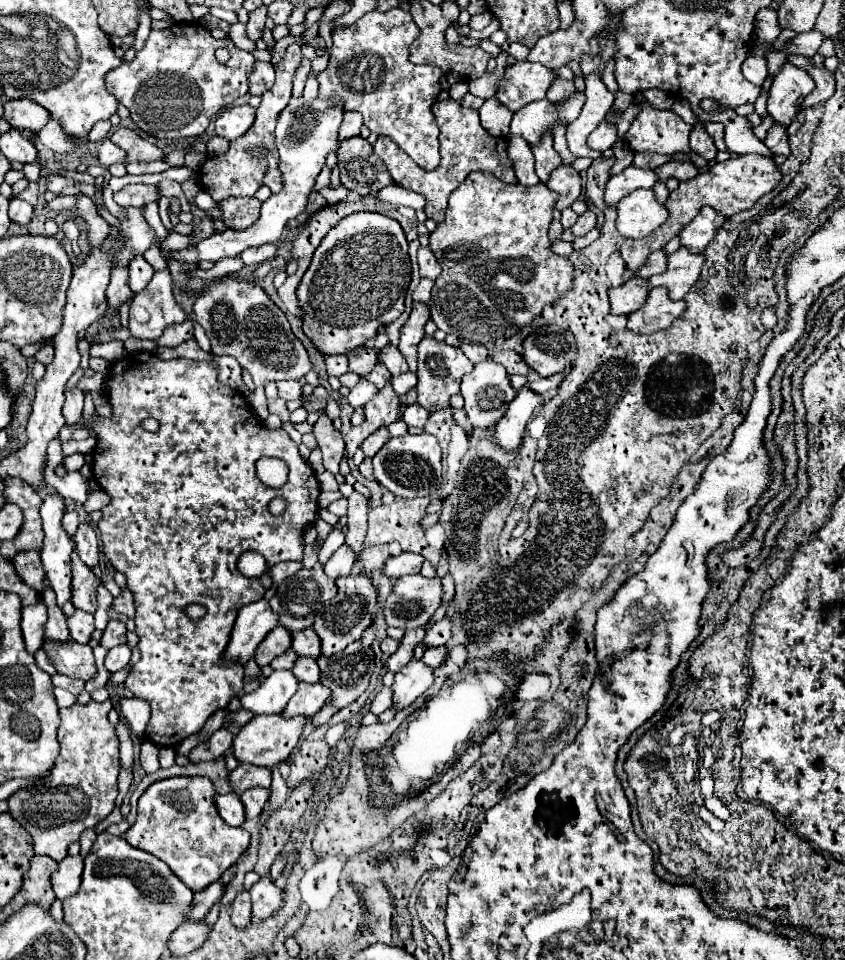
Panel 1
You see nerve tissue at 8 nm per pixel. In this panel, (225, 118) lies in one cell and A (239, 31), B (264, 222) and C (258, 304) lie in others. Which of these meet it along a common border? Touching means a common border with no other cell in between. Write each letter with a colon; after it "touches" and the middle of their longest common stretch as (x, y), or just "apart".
A: apart
B: apart
C: apart

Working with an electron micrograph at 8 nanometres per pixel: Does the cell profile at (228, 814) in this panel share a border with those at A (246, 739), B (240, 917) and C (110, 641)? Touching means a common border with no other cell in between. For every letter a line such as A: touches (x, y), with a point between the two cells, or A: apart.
A: apart
B: apart
C: apart

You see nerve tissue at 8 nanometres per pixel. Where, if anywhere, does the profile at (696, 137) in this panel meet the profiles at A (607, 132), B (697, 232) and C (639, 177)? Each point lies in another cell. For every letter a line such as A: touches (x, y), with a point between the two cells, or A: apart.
A: apart
B: apart
C: apart

